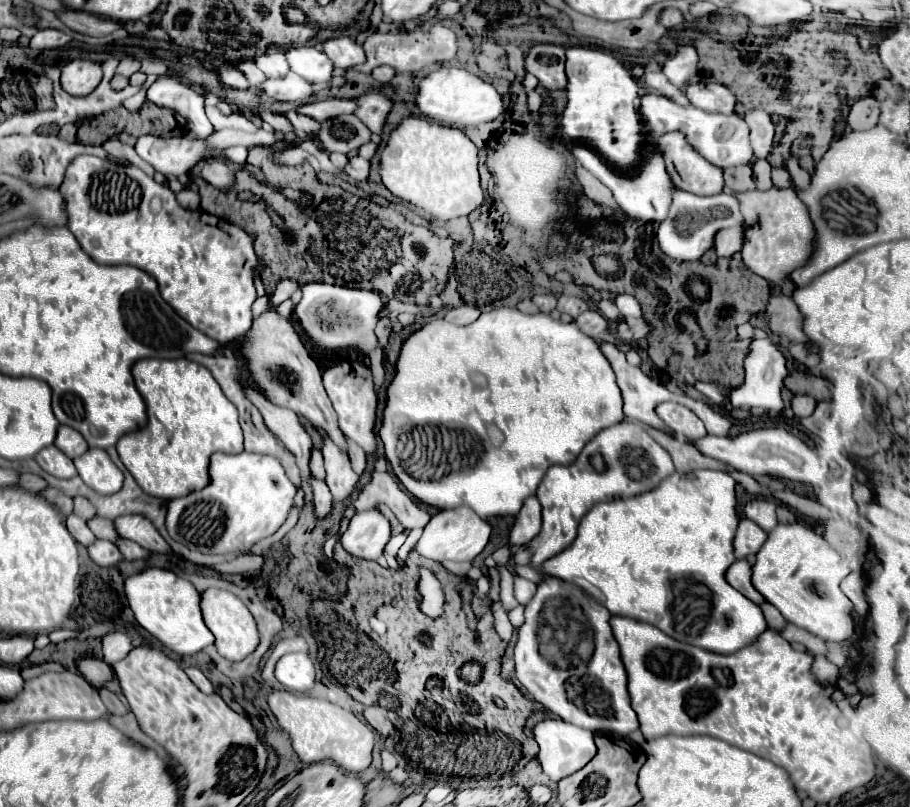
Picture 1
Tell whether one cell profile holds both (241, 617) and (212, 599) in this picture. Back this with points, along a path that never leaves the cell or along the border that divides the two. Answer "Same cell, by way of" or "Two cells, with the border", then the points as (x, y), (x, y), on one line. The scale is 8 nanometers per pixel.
Same cell, by way of (232, 617)

